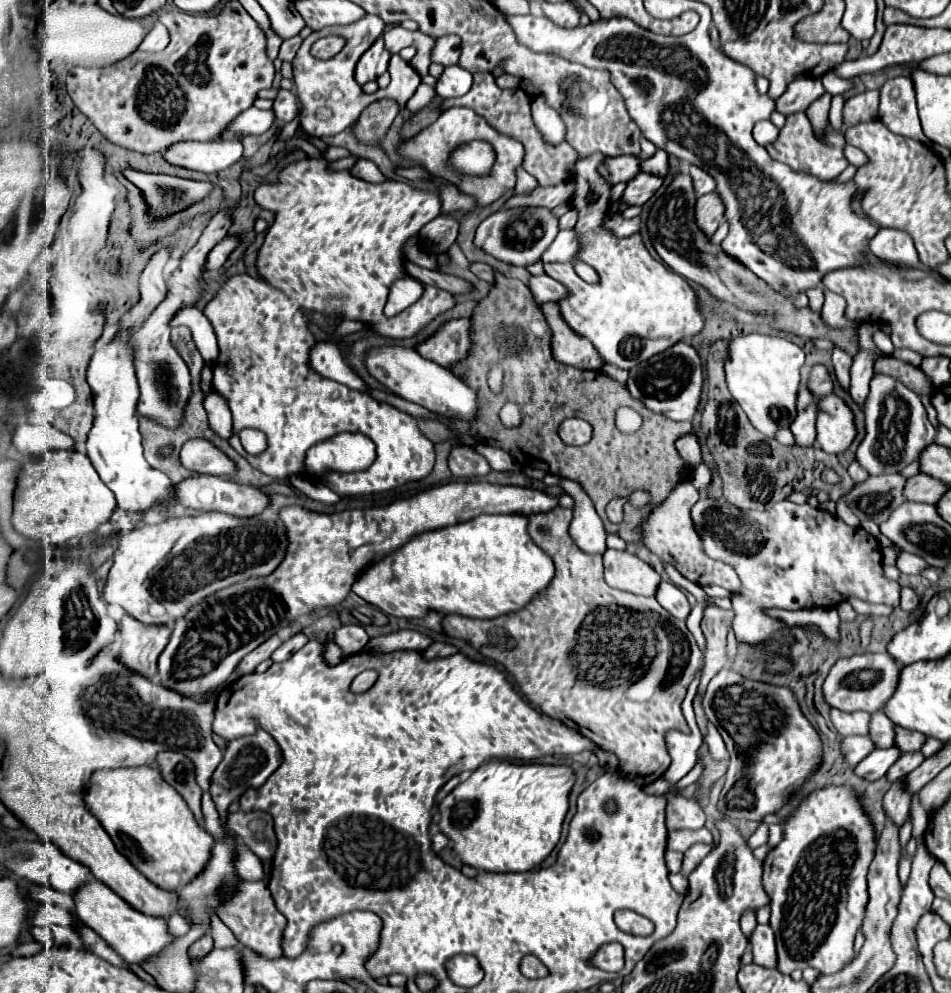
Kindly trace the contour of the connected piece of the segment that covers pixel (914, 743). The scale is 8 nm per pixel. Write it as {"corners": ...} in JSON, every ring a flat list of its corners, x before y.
{"corners":[[896,727,896,739,894,739,894,745,906,753,906,751,918,751,922,747,922,743,926,741,926,737,922,733,916,733,916,731,910,731,910,729,904,729,904,727]]}

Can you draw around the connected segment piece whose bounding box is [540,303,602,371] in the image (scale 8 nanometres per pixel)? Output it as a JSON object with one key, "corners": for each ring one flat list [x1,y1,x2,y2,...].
{"corners":[[544,303,540,305,540,309,552,331,552,355,558,363,588,371,598,369,602,365,602,361,598,363,598,353,596,349,592,349,592,343,584,341,582,337,576,337,576,333,572,333,572,329,564,325,556,303]]}

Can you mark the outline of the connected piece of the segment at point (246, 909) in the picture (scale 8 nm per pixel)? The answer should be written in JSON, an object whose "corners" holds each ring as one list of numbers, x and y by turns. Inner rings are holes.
{"corners":[[240,881,240,889,236,889,236,897,232,897,232,901,228,905,224,905,224,913,220,915,220,919,232,929,232,933,238,937,238,941,246,949,250,949,266,959,284,957,282,941,284,941,286,917,276,909,266,883]]}

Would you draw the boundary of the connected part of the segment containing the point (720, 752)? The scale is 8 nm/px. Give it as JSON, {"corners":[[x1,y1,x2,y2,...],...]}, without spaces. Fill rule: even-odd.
{"corners":[[708,725,708,733,706,733,706,745,708,745,708,753,714,761,724,761,728,759,728,751,724,747,724,741,720,737,720,733,716,731,714,725]]}

